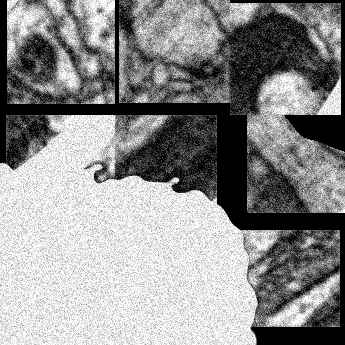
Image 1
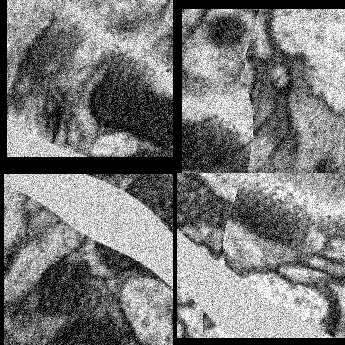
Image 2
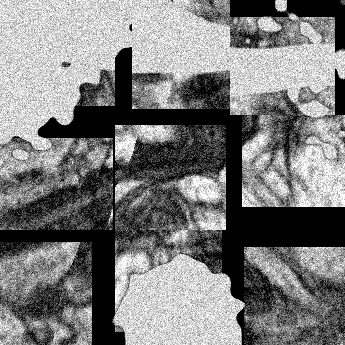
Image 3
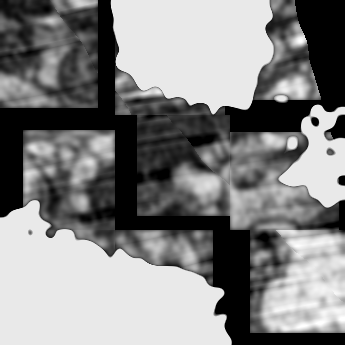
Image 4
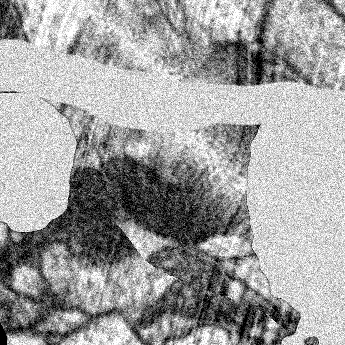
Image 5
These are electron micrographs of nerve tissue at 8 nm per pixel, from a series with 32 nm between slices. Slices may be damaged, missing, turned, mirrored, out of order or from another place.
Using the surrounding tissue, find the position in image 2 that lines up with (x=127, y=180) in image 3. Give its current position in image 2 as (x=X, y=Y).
(x=200, y=170)

